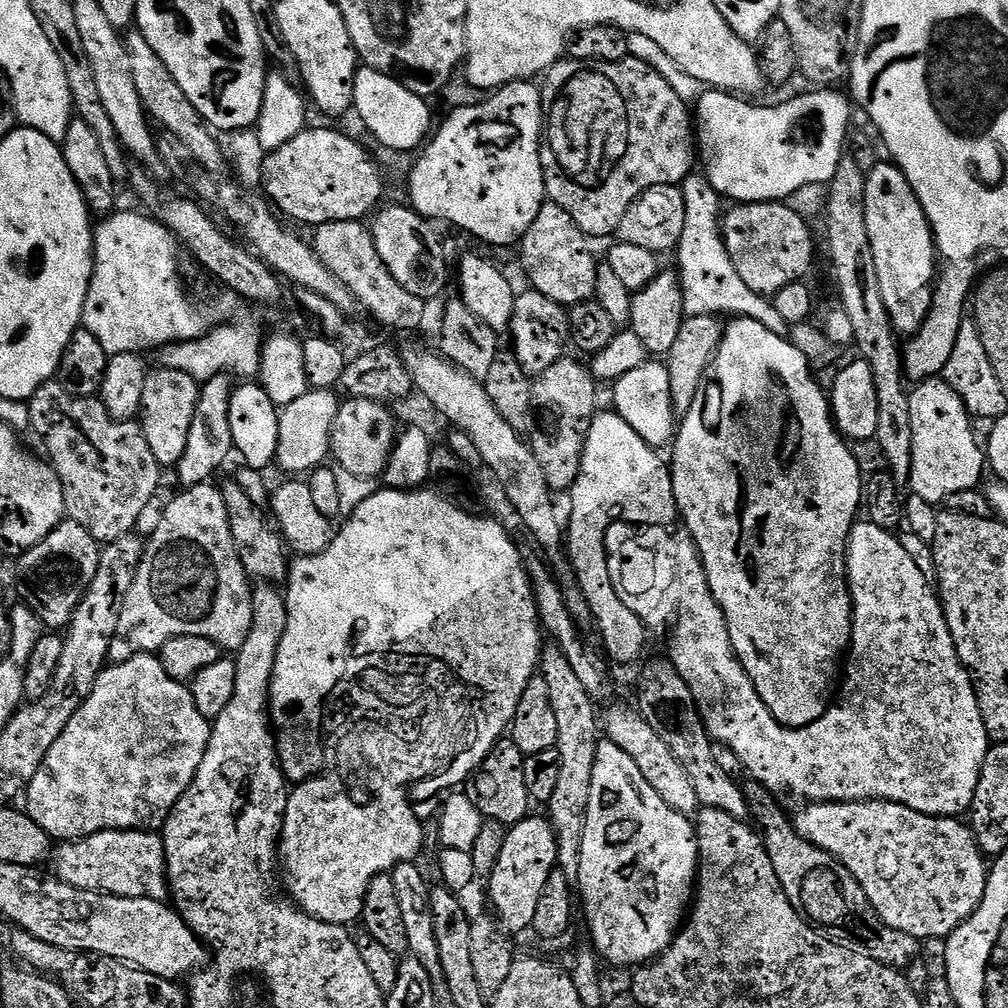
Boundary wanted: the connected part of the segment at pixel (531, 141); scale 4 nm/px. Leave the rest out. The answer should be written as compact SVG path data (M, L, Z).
M515 80L512 84L506 84L503 88L495 89L478 105L469 108L453 107L445 118L444 125L435 129L434 135L423 145L420 157L416 160L416 165L412 168L412 173L408 176L408 192L412 195L411 207L416 209L419 216L427 218L429 221L445 220L448 224L453 224L456 228L461 228L464 232L469 232L476 240L481 240L484 244L493 244L496 248L504 248L507 244L519 245L520 240L530 230L534 218L538 218L538 210L546 202L544 191L544 162L542 159L542 133L546 128L546 117L544 115L544 98L539 87L528 80Z

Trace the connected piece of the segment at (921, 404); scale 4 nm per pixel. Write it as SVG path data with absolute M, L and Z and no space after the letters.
M933 378L930 380L921 380L915 385L916 389L911 389L908 401L910 402L910 427L914 430L914 448L912 450L912 469L910 470L910 478L908 484L910 485L911 495L918 498L926 498L926 502L940 506L943 505L949 498L950 494L958 494L961 490L970 490L979 485L979 480L984 476L984 468L986 472L986 452L980 444L976 441L976 432L972 429L974 423L973 417L970 415L968 407L962 402L962 398L958 398L958 394L950 387L943 378Z

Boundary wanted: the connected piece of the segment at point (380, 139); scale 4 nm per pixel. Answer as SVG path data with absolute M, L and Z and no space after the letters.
M367 66L361 67L356 73L355 115L360 115L360 120L368 127L369 134L384 148L393 148L396 152L408 152L416 147L419 149L429 139L434 128L428 104L425 97L414 94L407 84L397 77L387 76L385 72Z

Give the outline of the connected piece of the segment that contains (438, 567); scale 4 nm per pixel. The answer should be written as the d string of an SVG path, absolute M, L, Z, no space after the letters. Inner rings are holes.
M381 487L373 496L366 498L366 502L358 506L358 510L350 513L345 519L348 521L341 528L339 525L325 552L317 556L297 555L288 566L286 634L282 634L282 646L278 646L278 658L274 664L272 685L268 691L268 714L271 727L278 733L276 751L285 781L293 785L301 784L297 788L293 787L288 794L278 856L282 861L283 871L284 868L288 871L286 888L291 899L295 900L306 914L327 924L352 926L355 920L357 923L364 915L364 899L366 892L370 890L370 884L379 876L391 873L399 864L417 859L416 855L424 844L425 825L415 816L413 801L425 802L428 798L455 789L457 786L454 773L448 772L445 776L436 775L446 771L459 756L464 756L467 752L477 752L477 757L483 758L492 753L492 747L511 729L512 719L518 710L518 702L522 702L522 694L525 693L526 686L533 676L537 675L540 666L542 651L540 612L536 609L536 596L532 592L528 571L525 570L524 560L520 557L520 544L512 541L511 534L498 521L491 520L488 514L467 512L447 500L439 491L428 491L404 491ZM331 692L332 720L324 724L324 732L328 735L324 752L332 759L337 774L346 783L357 784L368 792L376 789L376 798L371 804L359 804L358 801L352 800L351 794L344 789L344 784L340 780L308 780L319 770L320 763L324 760L323 754L320 753L320 719L324 716L324 703L327 702ZM411 784L416 784L412 788L413 801L408 800L408 792L404 789Z

